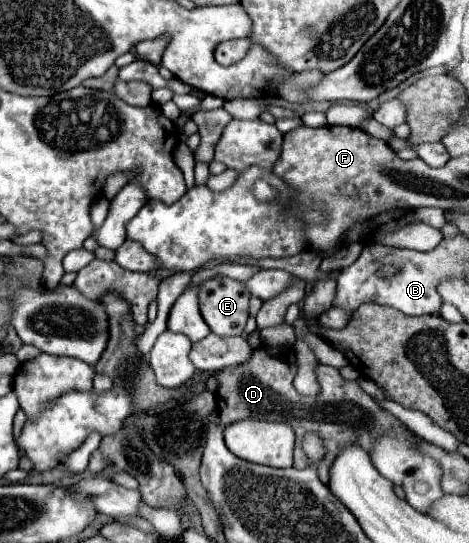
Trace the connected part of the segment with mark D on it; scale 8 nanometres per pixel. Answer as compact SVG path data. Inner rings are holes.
M262 345L254 349L252 357L246 363L226 367L210 377L218 381L216 389L216 401L218 401L218 425L224 429L230 423L236 423L240 419L248 417L258 417L258 419L268 419L276 423L286 423L294 429L296 433L296 451L294 451L294 467L296 469L306 469L310 463L308 455L302 449L302 439L308 433L316 433L322 439L322 445L326 449L326 455L316 463L320 479L328 485L328 467L332 465L332 459L336 457L336 451L344 443L356 443L370 451L372 439L380 435L386 427L396 425L398 419L394 419L390 413L382 411L376 407L374 399L364 393L356 381L346 381L336 367L330 365L316 365L316 377L320 383L320 393L316 397L306 397L300 395L292 379L298 371L298 359L294 347L286 345L276 347L276 345Z

